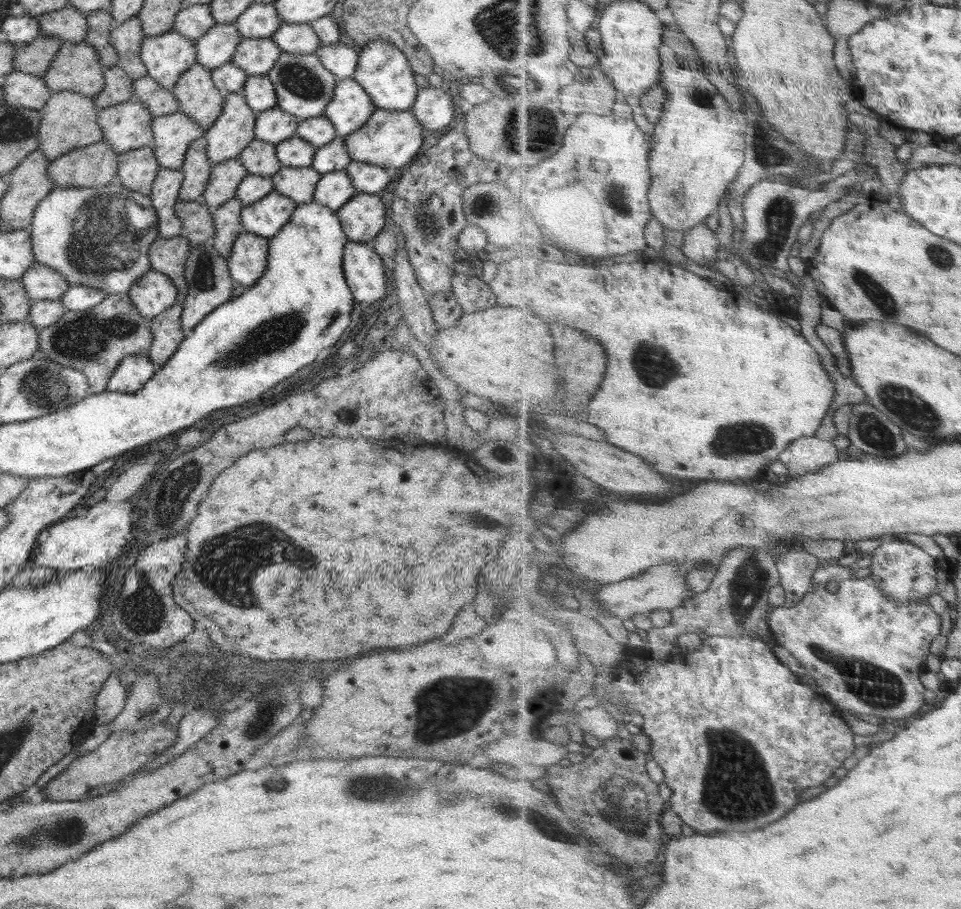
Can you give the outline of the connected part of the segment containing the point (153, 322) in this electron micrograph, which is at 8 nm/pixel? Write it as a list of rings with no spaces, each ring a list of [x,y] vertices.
[[[176,302],[150,320],[152,344],[147,357],[157,368],[166,364],[166,360],[176,352],[178,345],[184,340],[185,335],[180,324],[182,309],[183,305]]]

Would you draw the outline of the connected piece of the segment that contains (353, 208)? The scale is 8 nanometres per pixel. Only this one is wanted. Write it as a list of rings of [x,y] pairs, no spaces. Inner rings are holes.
[[[356,193],[336,212],[347,240],[368,242],[380,234],[386,222],[386,208],[376,195]]]

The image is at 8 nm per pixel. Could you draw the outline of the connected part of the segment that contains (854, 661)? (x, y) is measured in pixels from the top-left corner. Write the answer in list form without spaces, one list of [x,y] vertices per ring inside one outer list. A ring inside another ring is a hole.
[[[872,575],[843,581],[836,594],[828,592],[824,585],[811,591],[794,608],[784,605],[774,609],[769,622],[776,640],[816,676],[836,704],[883,719],[913,719],[921,715],[927,708],[926,690],[929,688],[920,676],[927,671],[932,642],[942,632],[942,616],[934,612],[928,601],[912,601],[910,605],[904,605],[896,597],[887,596]]]

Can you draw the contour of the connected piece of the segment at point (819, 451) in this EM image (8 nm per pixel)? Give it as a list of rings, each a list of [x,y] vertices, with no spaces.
[[[804,437],[795,440],[779,460],[792,475],[802,476],[814,475],[824,468],[837,464],[845,456],[845,452],[838,450],[838,446],[832,441]]]

